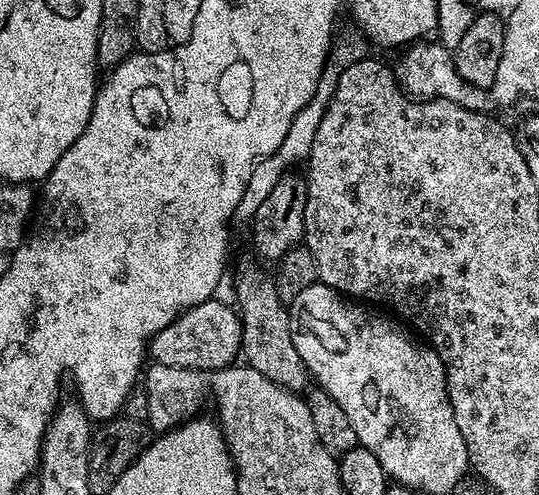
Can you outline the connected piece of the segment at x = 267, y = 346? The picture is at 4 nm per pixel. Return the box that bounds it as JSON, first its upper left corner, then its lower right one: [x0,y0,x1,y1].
[235,257,310,392]

